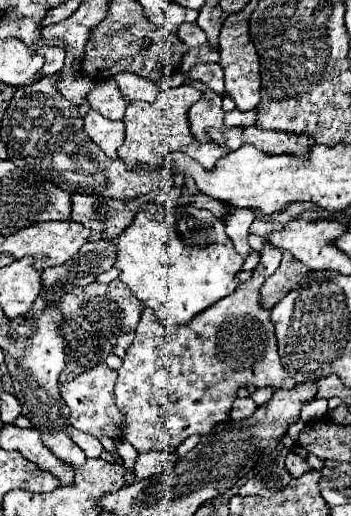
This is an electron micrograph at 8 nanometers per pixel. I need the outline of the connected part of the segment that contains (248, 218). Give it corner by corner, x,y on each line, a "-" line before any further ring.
236,208
228,220
224,222
226,224
226,234
228,238
232,238
234,242
234,248
236,252
242,256
242,258
248,258
250,254
250,244
248,244
248,228
254,220
254,212
252,210
246,210
246,208

